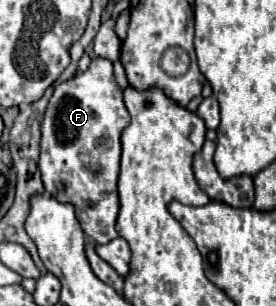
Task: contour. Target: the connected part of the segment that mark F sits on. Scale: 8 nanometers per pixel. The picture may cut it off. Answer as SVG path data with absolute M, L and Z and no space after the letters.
M101 57L93 59L87 71L77 71L69 81L55 85L41 121L39 171L45 191L61 203L71 203L85 235L101 245L119 237L115 231L119 213L119 135L129 121L123 89L113 77L113 65Z

